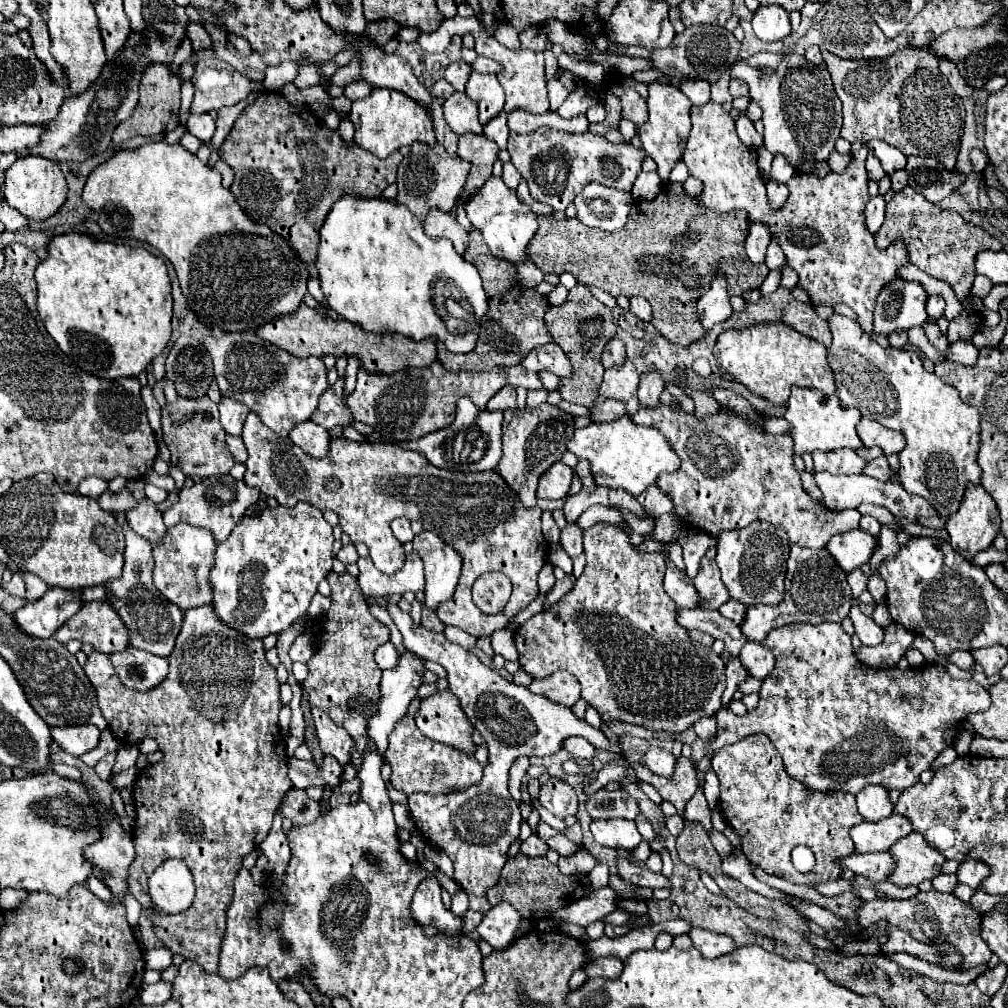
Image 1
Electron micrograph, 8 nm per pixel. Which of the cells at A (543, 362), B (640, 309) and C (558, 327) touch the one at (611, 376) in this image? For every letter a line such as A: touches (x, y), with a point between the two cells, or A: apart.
A: apart
B: apart
C: touches (600, 382)

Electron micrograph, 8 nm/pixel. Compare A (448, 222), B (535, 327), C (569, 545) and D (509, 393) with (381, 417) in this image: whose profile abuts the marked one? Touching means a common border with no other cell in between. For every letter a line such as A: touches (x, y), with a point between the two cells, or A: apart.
A: apart
B: touches (468, 370)
C: apart
D: touches (495, 394)

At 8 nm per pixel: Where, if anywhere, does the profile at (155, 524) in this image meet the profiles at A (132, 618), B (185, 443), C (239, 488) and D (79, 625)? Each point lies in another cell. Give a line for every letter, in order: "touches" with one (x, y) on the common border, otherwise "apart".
A: touches (137, 533)
B: apart
C: touches (163, 520)
D: apart

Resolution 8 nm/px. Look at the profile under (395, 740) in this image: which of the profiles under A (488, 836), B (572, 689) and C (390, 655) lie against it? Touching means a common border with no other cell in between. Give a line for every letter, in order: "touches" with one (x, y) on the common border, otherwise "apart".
A: touches (449, 791)
B: apart
C: apart

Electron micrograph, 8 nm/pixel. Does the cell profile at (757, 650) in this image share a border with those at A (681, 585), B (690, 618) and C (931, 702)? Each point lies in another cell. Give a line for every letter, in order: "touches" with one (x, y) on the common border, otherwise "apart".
A: apart
B: touches (742, 648)
C: touches (772, 655)

